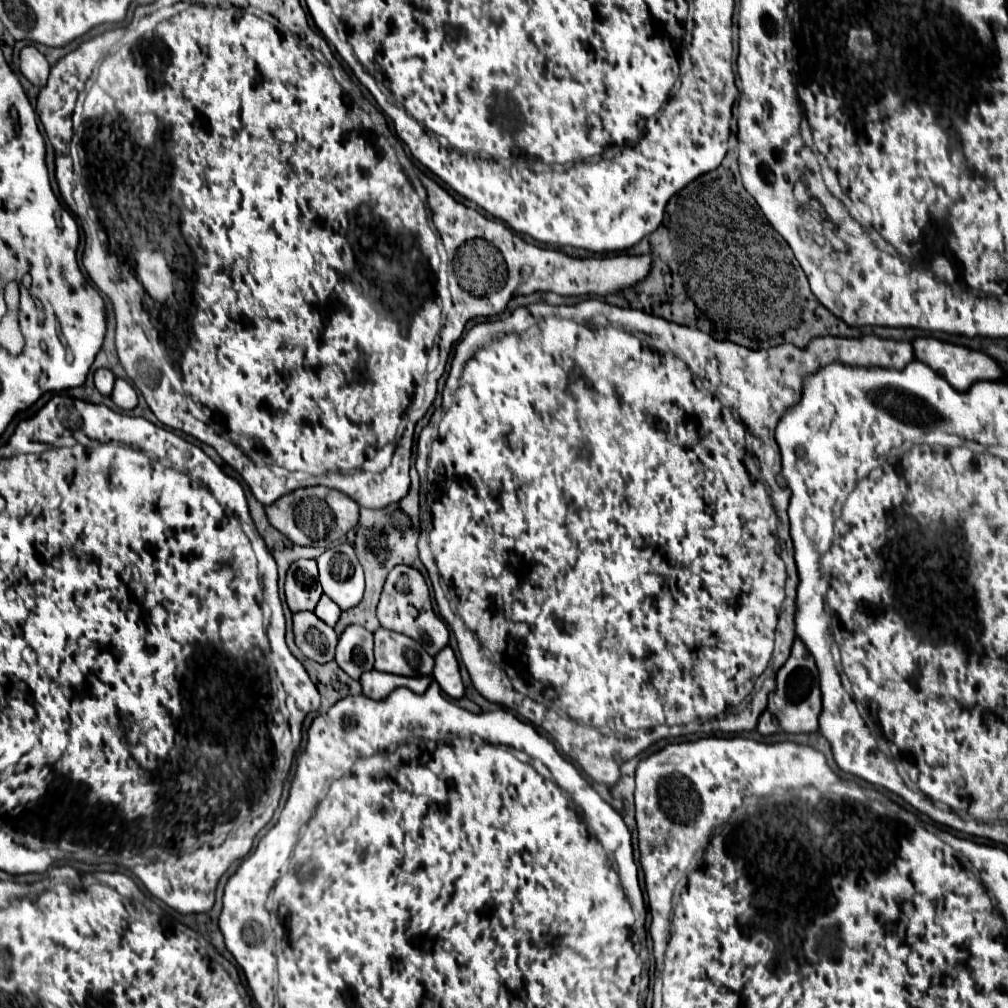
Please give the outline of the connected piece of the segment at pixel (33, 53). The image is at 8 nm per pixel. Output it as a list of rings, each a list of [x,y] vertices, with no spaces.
[[[24,46],[20,52],[20,72],[34,86],[44,88],[50,76],[50,66],[48,66],[48,60],[34,46]]]

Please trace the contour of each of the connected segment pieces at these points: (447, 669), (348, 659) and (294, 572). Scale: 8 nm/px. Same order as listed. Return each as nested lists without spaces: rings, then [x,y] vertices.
[[[450,646],[440,650],[436,656],[436,666],[434,666],[434,680],[440,684],[440,688],[450,696],[450,698],[462,698],[464,686],[460,678],[460,668],[456,662],[456,656]]]
[[[352,624],[342,632],[338,640],[336,662],[350,678],[358,680],[362,672],[372,670],[374,666],[372,648],[374,648],[372,632],[368,632],[358,624]]]
[[[296,560],[286,572],[286,602],[292,612],[314,610],[322,596],[316,560]]]

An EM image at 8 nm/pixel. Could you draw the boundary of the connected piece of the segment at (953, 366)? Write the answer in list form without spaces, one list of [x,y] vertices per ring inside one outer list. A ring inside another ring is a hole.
[[[916,338],[912,342],[914,346],[914,354],[916,360],[932,366],[932,370],[936,374],[940,374],[942,378],[948,380],[948,384],[960,392],[968,390],[974,382],[978,380],[1002,380],[1006,376],[1006,372],[1000,368],[998,362],[994,362],[994,358],[986,356],[984,352],[978,350],[970,350],[966,346],[956,346],[956,344],[948,344],[948,342],[940,342],[936,338]]]

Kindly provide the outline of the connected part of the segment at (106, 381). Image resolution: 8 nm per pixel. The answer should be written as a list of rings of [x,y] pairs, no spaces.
[[[100,368],[100,370],[94,372],[94,384],[96,384],[96,388],[100,390],[102,396],[110,396],[110,394],[112,394],[114,380],[116,380],[116,378],[114,378],[114,374],[112,374],[110,370]]]

